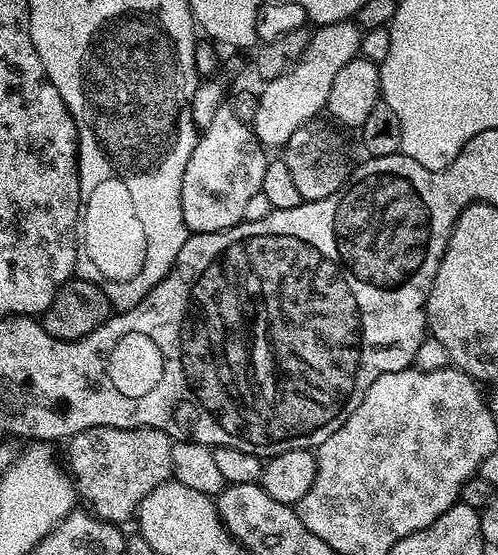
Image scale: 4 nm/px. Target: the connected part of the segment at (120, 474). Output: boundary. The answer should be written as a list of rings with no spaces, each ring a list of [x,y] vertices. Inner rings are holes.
[[[90,427],[81,433],[71,436],[66,440],[65,447],[67,447],[67,465],[66,470],[69,472],[70,478],[73,480],[73,487],[77,492],[78,498],[85,502],[86,510],[90,511],[92,515],[98,519],[104,519],[106,523],[114,523],[116,525],[123,525],[127,518],[134,516],[139,508],[143,498],[162,483],[168,482],[171,479],[171,444],[173,440],[171,436],[167,435],[161,429],[153,429],[152,427]]]

